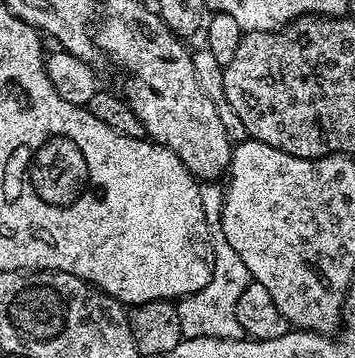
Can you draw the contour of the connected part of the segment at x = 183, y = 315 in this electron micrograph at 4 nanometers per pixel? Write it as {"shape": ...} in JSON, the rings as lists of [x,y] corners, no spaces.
{"shape":[[[203,196],[202,206],[207,226],[214,227],[210,229],[210,246],[214,249],[214,270],[212,279],[208,279],[203,289],[177,302],[180,331],[186,339],[192,337],[241,338],[243,331],[240,327],[240,319],[236,319],[236,303],[240,303],[240,295],[244,295],[244,287],[250,285],[251,276],[248,267],[244,267],[244,259],[236,255],[232,243],[224,239],[224,231],[218,227],[222,223],[222,197]]]}

